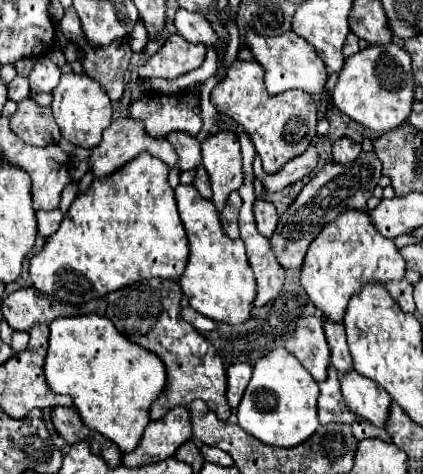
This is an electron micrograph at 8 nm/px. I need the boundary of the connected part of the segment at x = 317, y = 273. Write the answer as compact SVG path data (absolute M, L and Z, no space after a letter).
M345 210L345 214L339 214L329 226L325 226L313 240L313 246L309 246L309 254L301 268L301 284L323 316L337 322L343 318L349 298L359 292L365 282L399 280L403 274L405 260L395 242L377 234L367 212Z

